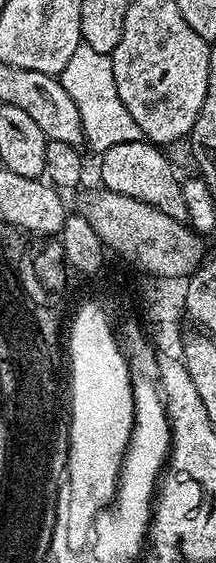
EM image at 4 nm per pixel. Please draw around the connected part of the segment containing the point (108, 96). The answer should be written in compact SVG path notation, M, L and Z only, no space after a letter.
M81 42L71 61L67 61L67 69L61 71L59 78L63 89L71 93L75 109L79 109L85 141L90 148L93 146L97 151L109 151L112 147L123 146L124 143L137 145L142 142L139 125L135 125L131 113L127 113L127 105L119 101L119 89L115 89L115 73L110 56L99 53L91 49L91 45Z

